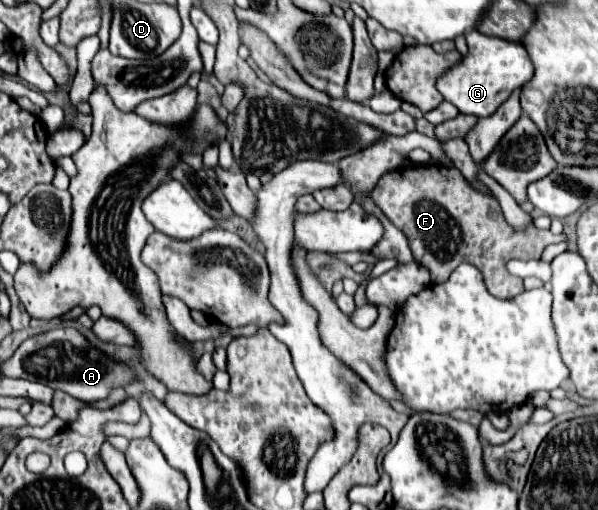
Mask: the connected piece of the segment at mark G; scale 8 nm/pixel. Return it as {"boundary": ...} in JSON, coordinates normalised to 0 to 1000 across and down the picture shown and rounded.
{"boundary":[[[796,57],[783,61],[779,84],[783,108],[769,120],[769,127],[756,131],[753,139],[746,139],[742,151],[736,151],[729,175],[746,198],[759,202],[769,222],[819,229],[856,186],[856,178],[876,171],[876,163],[890,155],[893,124],[873,84],[856,84],[836,73],[816,73]]]}

